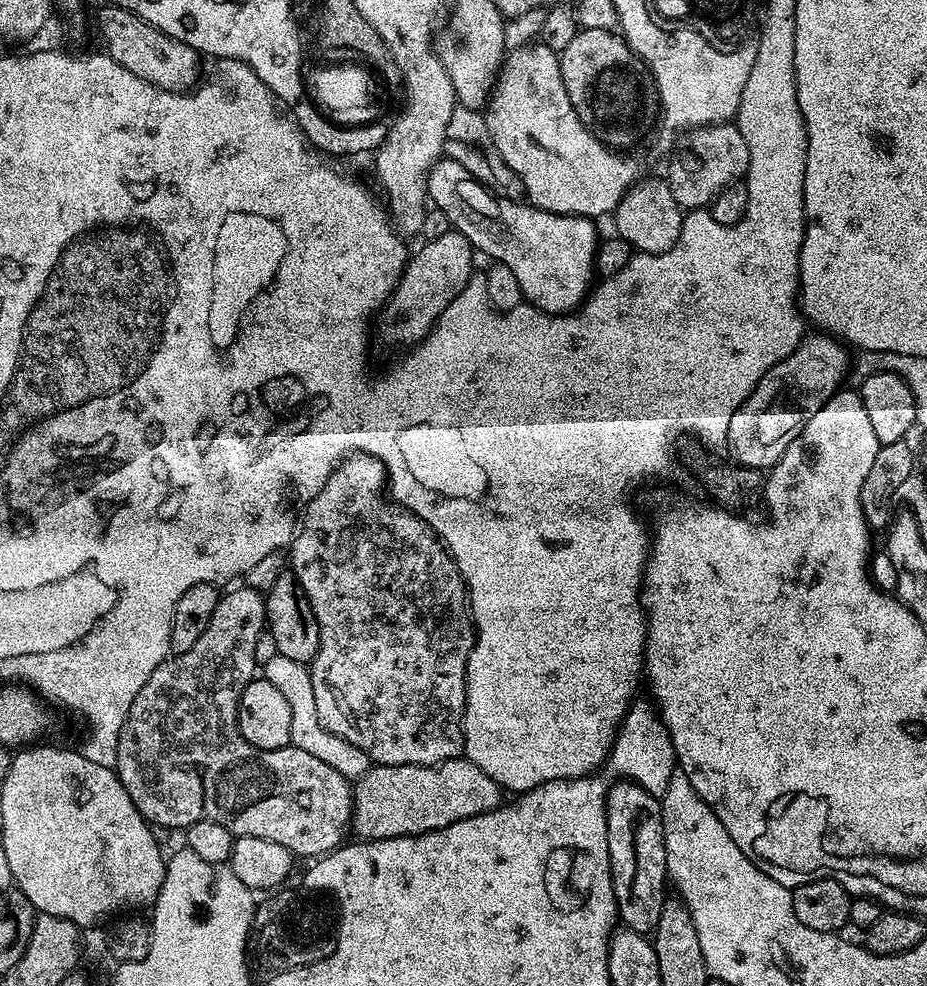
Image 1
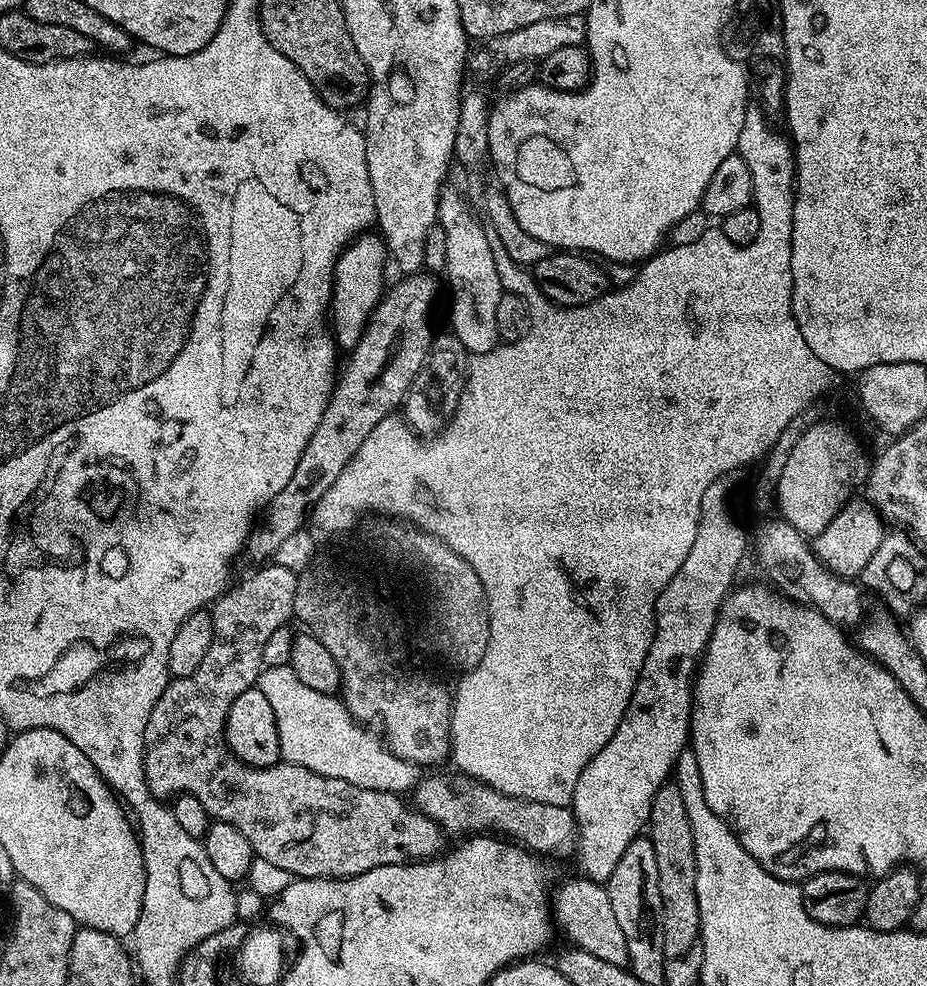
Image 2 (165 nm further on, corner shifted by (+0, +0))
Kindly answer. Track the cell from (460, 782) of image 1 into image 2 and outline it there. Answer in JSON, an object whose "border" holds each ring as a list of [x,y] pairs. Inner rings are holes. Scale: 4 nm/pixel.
{"border":[[[444,776],[421,779],[414,789],[416,811],[426,814],[448,834],[505,834],[536,854],[550,852],[556,856],[564,856],[575,849],[578,837],[571,807],[519,800],[486,786],[480,780],[459,779],[452,781]]]}

